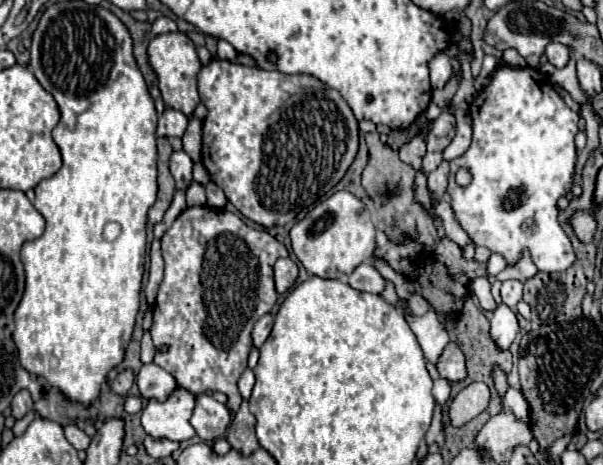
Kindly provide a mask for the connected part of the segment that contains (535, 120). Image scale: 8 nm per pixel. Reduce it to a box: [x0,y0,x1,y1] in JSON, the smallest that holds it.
[449,65,579,271]

